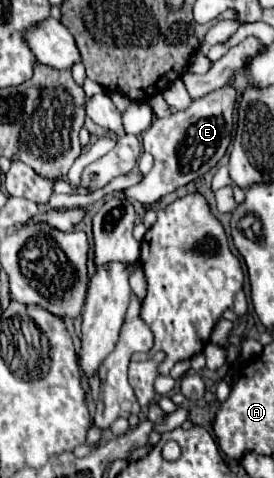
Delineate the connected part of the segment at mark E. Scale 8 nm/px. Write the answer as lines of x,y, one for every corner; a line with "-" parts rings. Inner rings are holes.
223,87
201,99
193,99
187,109
177,111
167,119
155,117
153,125
143,133
143,147
155,157
155,165
151,173
145,175
137,185
127,187
123,191
123,197
131,203
151,207
161,197
177,191
179,187
185,187
187,183
199,179
211,167
215,167
231,143
235,99
235,89

